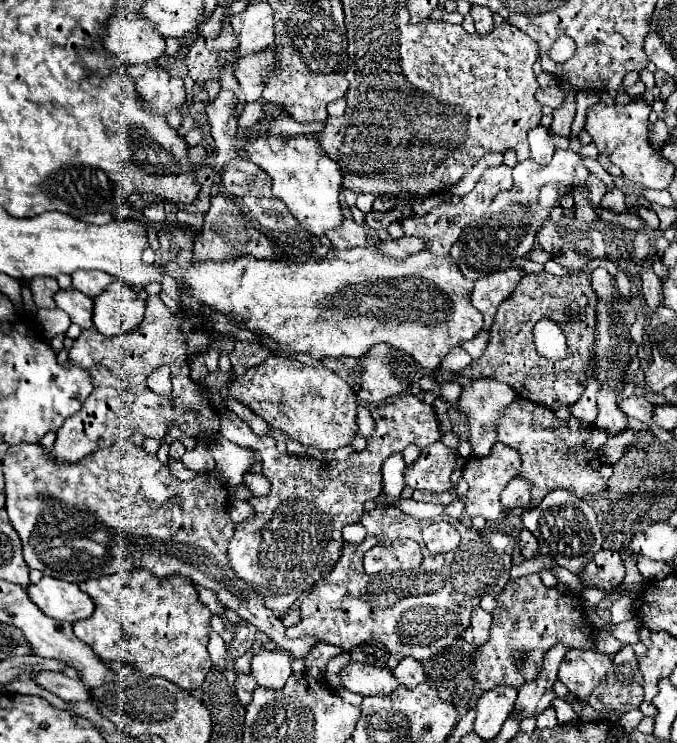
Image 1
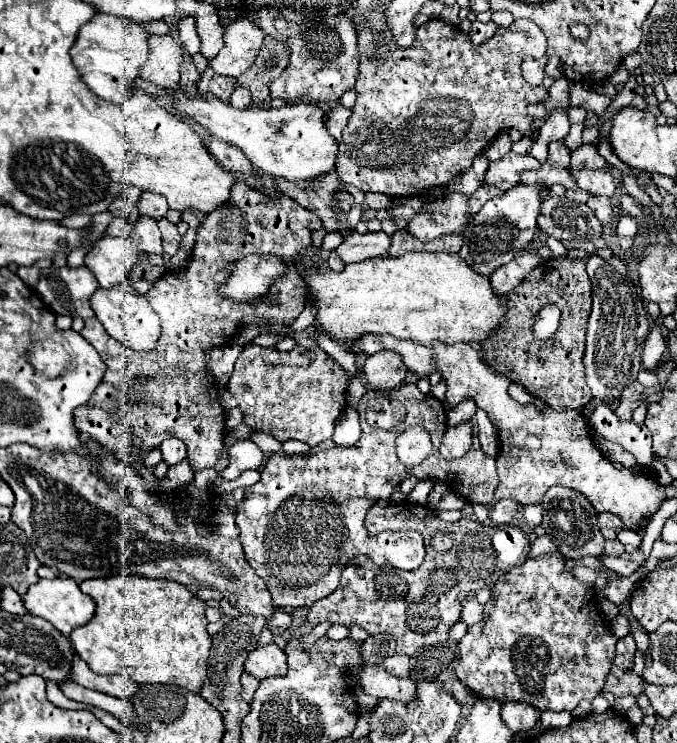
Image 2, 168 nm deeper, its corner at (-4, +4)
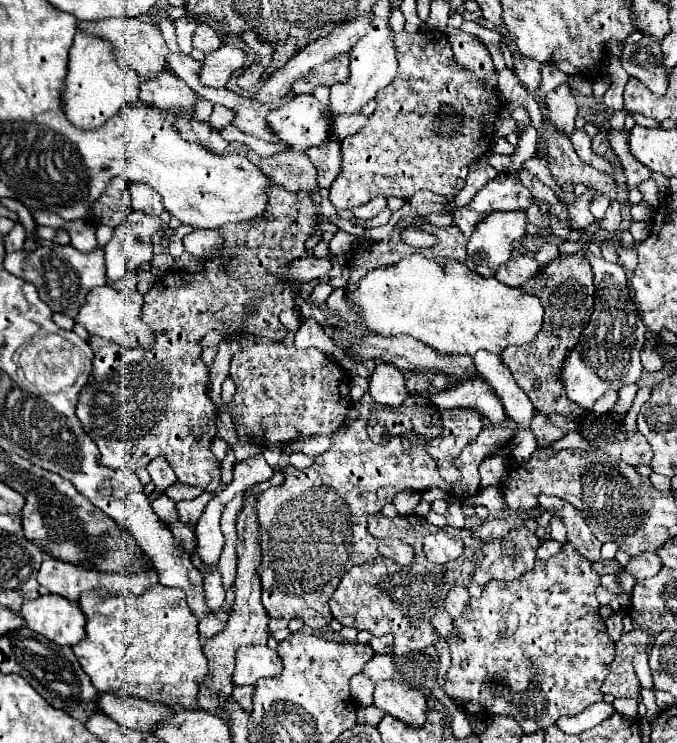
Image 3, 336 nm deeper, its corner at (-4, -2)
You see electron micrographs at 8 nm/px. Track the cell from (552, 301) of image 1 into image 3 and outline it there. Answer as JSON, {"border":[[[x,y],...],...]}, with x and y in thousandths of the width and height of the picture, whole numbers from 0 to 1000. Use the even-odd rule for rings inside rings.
{"border":[[[863,342],[848,345],[824,345],[792,371],[777,377],[768,385],[771,393],[795,398],[804,412],[804,439],[795,452],[783,463],[771,466],[750,466],[739,479],[744,493],[753,495],[765,520],[786,536],[786,544],[801,557],[827,557],[836,563],[857,563],[866,557],[860,546],[845,541],[836,533],[836,522],[827,511],[827,498],[836,487],[836,476],[848,471],[866,433],[871,431],[874,412],[877,412],[877,382],[874,382],[874,363]]]}

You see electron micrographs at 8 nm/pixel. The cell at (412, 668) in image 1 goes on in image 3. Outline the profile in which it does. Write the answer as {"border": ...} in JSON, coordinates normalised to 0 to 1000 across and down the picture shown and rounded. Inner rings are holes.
{"border":[[[552,883],[535,902],[549,918],[555,915],[576,915],[585,904],[585,896],[576,883]]]}

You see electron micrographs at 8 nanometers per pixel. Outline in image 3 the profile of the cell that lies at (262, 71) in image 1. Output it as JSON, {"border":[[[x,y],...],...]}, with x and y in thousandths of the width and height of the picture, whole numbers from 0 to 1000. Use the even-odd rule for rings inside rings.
{"border":[[[316,143],[316,151],[310,156],[310,167],[316,172],[328,172],[334,167],[343,167],[343,162],[346,162],[346,148],[340,148],[334,143]]]}

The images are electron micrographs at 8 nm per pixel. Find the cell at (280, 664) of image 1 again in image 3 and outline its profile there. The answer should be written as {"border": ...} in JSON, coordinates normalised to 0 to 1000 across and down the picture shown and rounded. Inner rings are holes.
{"border":[[[360,869],[349,880],[349,902],[343,915],[349,923],[378,921],[384,913],[417,907],[417,888],[408,875],[396,869]]]}

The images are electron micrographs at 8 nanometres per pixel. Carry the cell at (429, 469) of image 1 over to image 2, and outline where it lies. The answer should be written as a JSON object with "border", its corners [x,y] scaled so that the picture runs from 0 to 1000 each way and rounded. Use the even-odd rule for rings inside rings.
{"border":[[[694,565],[674,571],[674,573],[662,573],[656,587],[653,587],[653,600],[648,603],[650,611],[662,619],[685,614],[694,606],[697,584],[700,584],[700,579],[697,579]]]}

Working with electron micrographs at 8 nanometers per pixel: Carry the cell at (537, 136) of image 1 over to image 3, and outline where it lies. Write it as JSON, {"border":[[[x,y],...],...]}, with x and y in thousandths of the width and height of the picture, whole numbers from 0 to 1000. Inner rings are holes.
{"border":[[[830,113],[821,121],[815,121],[806,129],[806,140],[812,145],[812,164],[821,172],[821,178],[842,183],[845,175],[848,175],[848,159],[851,159],[851,151],[854,151],[851,132],[842,124],[842,116]]]}

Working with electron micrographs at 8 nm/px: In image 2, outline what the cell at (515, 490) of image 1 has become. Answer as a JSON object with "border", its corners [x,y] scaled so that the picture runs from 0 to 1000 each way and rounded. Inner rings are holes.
{"border":[[[739,673],[724,684],[724,700],[733,708],[750,705],[762,692],[762,686],[765,686],[765,678],[759,678],[759,673]]]}

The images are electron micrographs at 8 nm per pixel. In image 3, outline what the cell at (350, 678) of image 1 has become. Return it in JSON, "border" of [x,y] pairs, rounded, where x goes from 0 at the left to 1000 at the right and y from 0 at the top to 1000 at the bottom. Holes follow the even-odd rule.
{"border":[[[582,915],[555,918],[552,950],[609,977],[623,977],[632,953],[623,931]]]}

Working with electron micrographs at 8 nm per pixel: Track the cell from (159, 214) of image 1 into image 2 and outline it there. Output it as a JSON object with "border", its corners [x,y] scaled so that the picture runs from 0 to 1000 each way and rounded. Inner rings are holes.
{"border":[[[210,258],[207,269],[204,269],[204,285],[210,291],[222,291],[222,293],[242,293],[245,285],[248,285],[248,275],[245,275],[245,266],[242,264],[233,264],[227,258]]]}

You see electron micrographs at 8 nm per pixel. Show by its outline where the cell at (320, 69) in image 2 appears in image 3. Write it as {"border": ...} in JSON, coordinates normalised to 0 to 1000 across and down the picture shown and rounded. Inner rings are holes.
{"border":[[[502,73],[492,81],[471,86],[452,105],[437,108],[431,113],[431,121],[437,127],[455,127],[473,114],[489,117],[493,110],[511,110],[516,104],[516,73]]]}

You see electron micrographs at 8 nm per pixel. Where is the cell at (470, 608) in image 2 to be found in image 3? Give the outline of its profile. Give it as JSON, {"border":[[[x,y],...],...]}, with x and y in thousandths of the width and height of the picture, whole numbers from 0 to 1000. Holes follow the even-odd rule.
{"border":[[[671,789],[671,794],[665,794],[665,799],[656,808],[656,816],[668,832],[679,832],[691,821],[691,810],[694,810],[691,794],[682,789]]]}

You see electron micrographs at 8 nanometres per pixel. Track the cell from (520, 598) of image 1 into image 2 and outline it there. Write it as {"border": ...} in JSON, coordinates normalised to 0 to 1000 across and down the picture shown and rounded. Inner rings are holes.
{"border":[[[827,743],[804,746],[804,748],[795,748],[795,751],[780,751],[774,759],[768,759],[765,764],[756,764],[753,770],[747,770],[747,775],[742,775],[742,781],[736,781],[730,786],[727,802],[715,816],[715,837],[691,843],[691,851],[677,864],[679,887],[677,896],[674,896],[674,910],[685,923],[691,923],[709,939],[742,942],[744,948],[747,945],[774,945],[774,948],[789,950],[795,958],[804,958],[804,956],[818,956],[818,958],[839,956],[839,958],[845,958],[857,942],[874,945],[889,931],[889,923],[895,918],[895,910],[898,910],[898,902],[901,902],[901,894],[904,894],[904,886],[907,886],[907,878],[910,878],[910,864],[913,864],[913,859],[901,851],[901,845],[892,840],[892,834],[883,826],[883,818],[880,818],[880,810],[874,805],[871,791],[863,789],[845,773],[845,764],[836,762],[836,751]]]}

